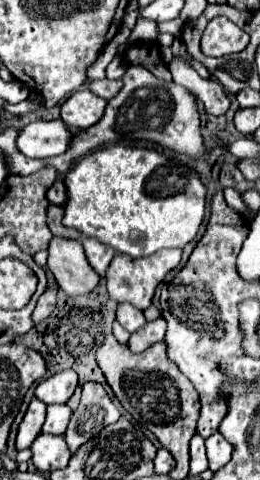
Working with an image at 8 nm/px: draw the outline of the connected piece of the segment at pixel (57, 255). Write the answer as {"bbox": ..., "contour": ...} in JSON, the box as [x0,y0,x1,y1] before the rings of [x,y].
{"bbox":[47,237,101,297],"contour":[[[53,237],[47,251],[47,267],[53,273],[59,289],[63,289],[69,297],[87,295],[101,281],[87,263],[83,245],[79,241]]]}

